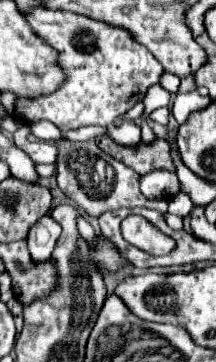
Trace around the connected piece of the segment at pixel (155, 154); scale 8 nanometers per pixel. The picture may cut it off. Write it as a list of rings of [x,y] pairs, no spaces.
[[[158,138],[154,144],[140,142],[136,148],[126,148],[126,146],[112,142],[108,154],[142,176],[150,174],[154,170],[176,172],[176,166],[174,166],[172,154],[170,154],[170,146],[162,138]]]

